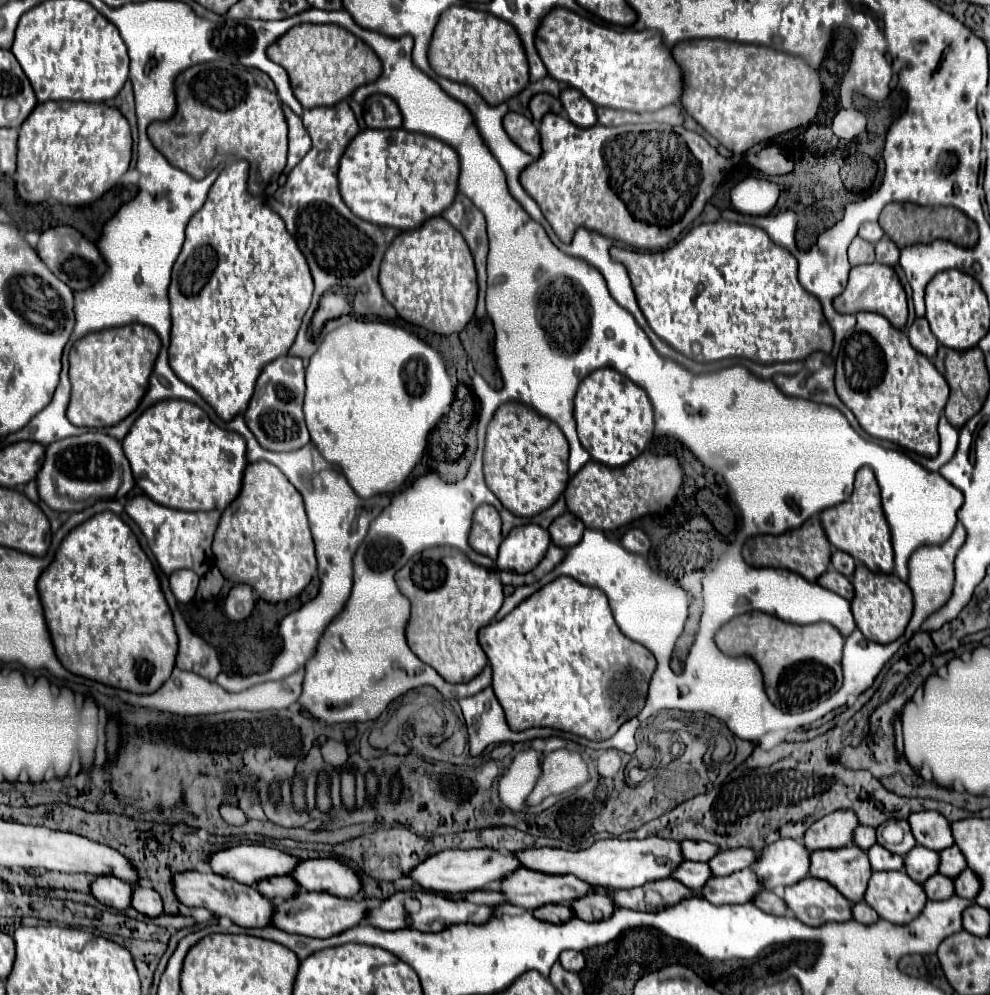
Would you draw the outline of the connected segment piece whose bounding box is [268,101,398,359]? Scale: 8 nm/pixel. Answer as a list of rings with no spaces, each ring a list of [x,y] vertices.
[[[340,101],[332,107],[314,107],[302,113],[302,121],[312,137],[312,149],[304,155],[304,159],[290,171],[286,185],[280,187],[268,199],[270,207],[288,223],[290,235],[296,239],[300,251],[304,253],[308,267],[314,279],[314,297],[308,313],[304,315],[300,333],[290,353],[302,359],[312,357],[318,349],[318,341],[308,337],[308,323],[318,307],[318,299],[324,291],[334,285],[352,287],[358,295],[358,305],[366,315],[378,315],[384,319],[394,319],[396,309],[384,299],[378,285],[378,269],[384,257],[386,247],[398,235],[398,229],[392,227],[376,227],[364,219],[352,215],[352,211],[344,205],[338,193],[338,163],[346,149],[346,145],[356,137],[358,123],[348,105],[348,101]]]

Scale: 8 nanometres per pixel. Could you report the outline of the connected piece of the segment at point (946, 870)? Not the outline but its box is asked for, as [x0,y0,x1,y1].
[938,845,966,877]

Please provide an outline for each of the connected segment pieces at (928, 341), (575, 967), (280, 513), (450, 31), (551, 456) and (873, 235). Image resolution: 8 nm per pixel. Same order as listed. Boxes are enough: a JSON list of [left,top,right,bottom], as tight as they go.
[[908,317,938,359],[560,951,584,973],[212,461,316,603],[428,7,528,105],[484,403,568,517],[858,223,884,243]]

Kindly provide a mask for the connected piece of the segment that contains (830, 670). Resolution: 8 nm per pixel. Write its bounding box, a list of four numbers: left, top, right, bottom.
[716,611,844,713]

